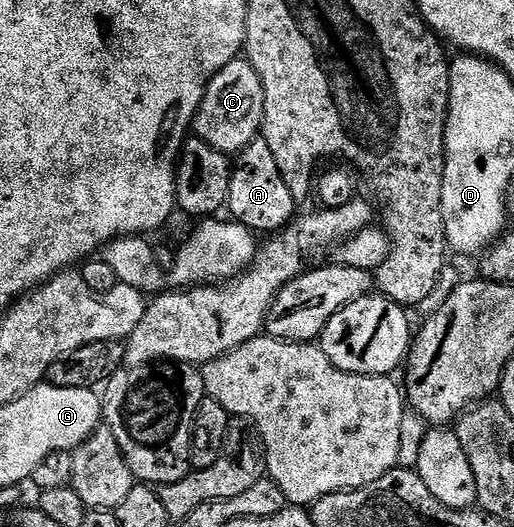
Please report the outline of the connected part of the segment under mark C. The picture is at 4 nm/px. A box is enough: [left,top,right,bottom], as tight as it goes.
[203,60,265,155]

